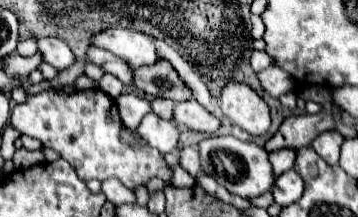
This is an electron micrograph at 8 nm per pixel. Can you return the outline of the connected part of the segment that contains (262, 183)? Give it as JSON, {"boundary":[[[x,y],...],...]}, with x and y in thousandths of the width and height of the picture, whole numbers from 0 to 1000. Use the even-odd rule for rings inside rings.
{"boundary":[[[598,627],[598,636],[564,645],[553,682],[559,682],[564,793],[592,811],[642,894],[659,894],[676,912],[709,912],[737,885],[754,885],[760,857],[771,848],[771,811],[749,737],[749,700],[709,654],[682,654],[654,627]]]}

